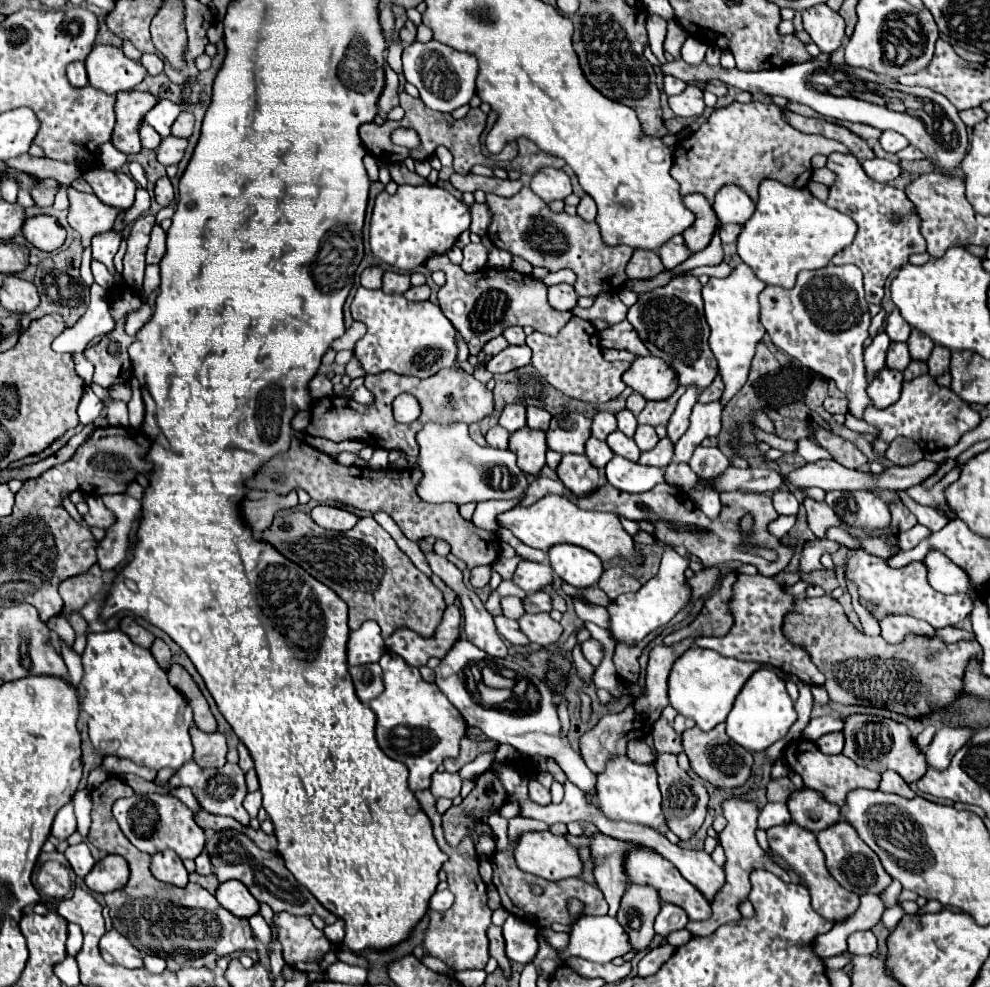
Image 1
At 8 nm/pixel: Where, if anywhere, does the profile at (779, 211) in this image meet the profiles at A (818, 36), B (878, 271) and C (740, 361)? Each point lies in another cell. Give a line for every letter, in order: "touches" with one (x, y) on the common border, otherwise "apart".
A: apart
B: touches (854, 223)
C: touches (754, 273)

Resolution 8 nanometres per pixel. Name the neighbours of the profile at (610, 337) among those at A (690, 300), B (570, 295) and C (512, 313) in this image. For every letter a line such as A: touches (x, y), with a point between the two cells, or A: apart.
A: touches (638, 336)
B: apart
C: apart

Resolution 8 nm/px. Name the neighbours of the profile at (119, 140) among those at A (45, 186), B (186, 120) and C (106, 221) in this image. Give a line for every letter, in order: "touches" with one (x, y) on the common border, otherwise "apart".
A: apart
B: apart
C: apart

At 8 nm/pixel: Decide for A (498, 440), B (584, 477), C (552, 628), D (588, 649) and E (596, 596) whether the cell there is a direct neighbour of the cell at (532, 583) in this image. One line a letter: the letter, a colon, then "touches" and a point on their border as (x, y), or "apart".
A: apart
B: apart
C: apart
D: apart
E: apart

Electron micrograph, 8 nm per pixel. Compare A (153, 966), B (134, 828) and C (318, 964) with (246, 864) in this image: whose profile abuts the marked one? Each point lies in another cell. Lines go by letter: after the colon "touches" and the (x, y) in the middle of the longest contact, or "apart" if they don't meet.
A: apart
B: touches (204, 841)
C: touches (292, 913)

